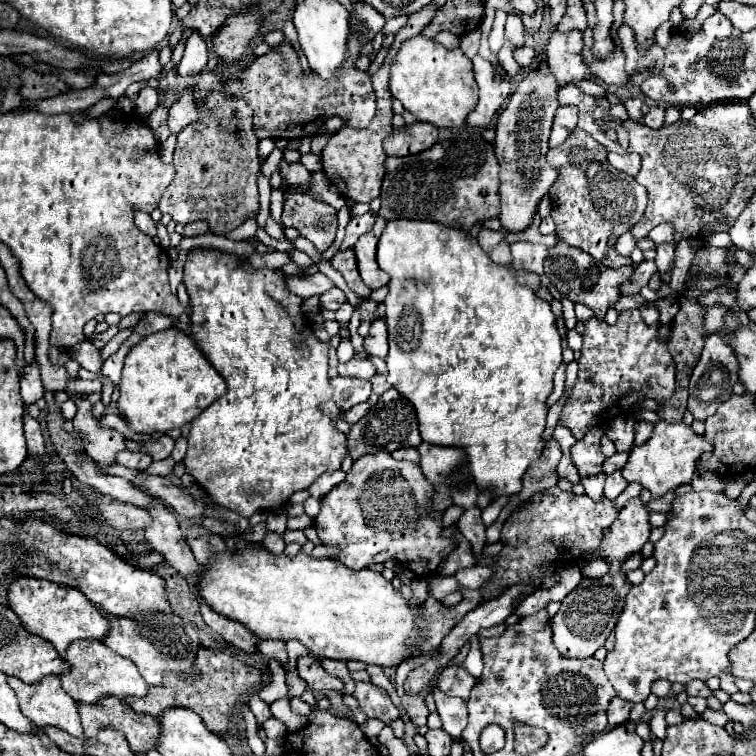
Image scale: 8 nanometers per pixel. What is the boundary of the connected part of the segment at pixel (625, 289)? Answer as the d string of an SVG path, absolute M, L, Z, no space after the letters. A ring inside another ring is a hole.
M643 260L631 274L631 278L627 282L623 282L623 286L619 286L619 292L621 296L633 296L633 294L639 294L639 290L643 286L647 286L651 274L657 270L655 266L655 260Z

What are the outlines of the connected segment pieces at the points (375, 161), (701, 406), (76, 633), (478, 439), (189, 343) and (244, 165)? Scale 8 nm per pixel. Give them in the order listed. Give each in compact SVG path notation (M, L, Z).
M373 80L373 90L375 90L375 96L377 96L377 114L371 120L369 128L351 130L347 126L343 126L341 130L337 130L329 138L327 146L321 152L323 172L327 174L327 178L337 186L337 190L343 196L347 196L349 200L355 200L355 202L371 202L373 198L379 196L383 170L385 170L385 158L387 158L385 152L383 152L383 140L393 130L393 126L391 126L393 110L391 110L389 82L387 80Z
M713 334L705 338L705 348L701 354L699 364L695 366L691 380L689 380L689 404L687 410L693 414L695 420L705 422L709 416L713 416L719 408L719 404L723 404L729 396L731 396L731 388L737 382L737 358L733 354L733 350L725 344L725 334Z
M15 578L11 580L9 592L9 606L19 616L21 624L31 630L31 634L51 642L55 650L63 656L67 646L75 640L103 640L109 630L109 620L103 612L79 594L75 588L59 586L49 580L35 580L35 578Z
M391 220L387 222L379 246L377 246L377 262L379 268L385 270L391 276L389 282L389 296L385 298L387 314L385 322L389 328L389 354L385 358L389 374L387 382L397 388L399 394L403 394L417 412L417 422L419 422L419 432L423 442L437 444L437 446L447 446L447 448L463 448L463 468L453 474L451 480L447 480L447 486L461 486L465 482L473 482L477 490L491 490L491 502L497 500L499 496L513 496L519 494L523 488L523 476L533 460L537 460L545 448L543 442L543 430L545 430L545 420L547 420L547 398L553 392L553 374L563 362L561 356L561 336L555 324L555 316L549 308L547 302L539 300L535 292L527 286L517 284L513 274L509 272L507 266L495 266L483 250L479 250L477 240L471 238L467 232L459 228L449 228L443 224L435 222L421 222L421 220Z
M169 328L147 336L125 358L121 396L117 408L127 426L137 434L155 434L181 428L197 418L209 404L227 392L225 380L201 354L193 338Z
M209 92L199 98L203 102L199 120L177 136L173 156L177 174L165 190L159 210L171 214L177 224L207 220L213 234L227 234L259 214L257 172L261 162L257 158L259 140L253 132L253 110L245 100L225 92Z

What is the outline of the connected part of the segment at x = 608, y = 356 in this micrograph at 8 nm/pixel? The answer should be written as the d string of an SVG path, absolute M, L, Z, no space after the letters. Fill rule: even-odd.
M637 308L619 312L615 324L607 324L595 316L585 322L579 378L561 414L563 424L575 440L581 440L593 426L625 414L641 398L653 398L657 402L671 398L675 392L675 362L657 330L659 326L645 324Z

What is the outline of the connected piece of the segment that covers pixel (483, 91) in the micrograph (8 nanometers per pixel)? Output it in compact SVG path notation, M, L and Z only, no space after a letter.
M473 58L475 80L479 84L479 104L467 116L467 126L471 128L487 128L491 126L495 114L503 108L505 100L511 94L511 84L507 74L497 74L497 68L481 58Z

